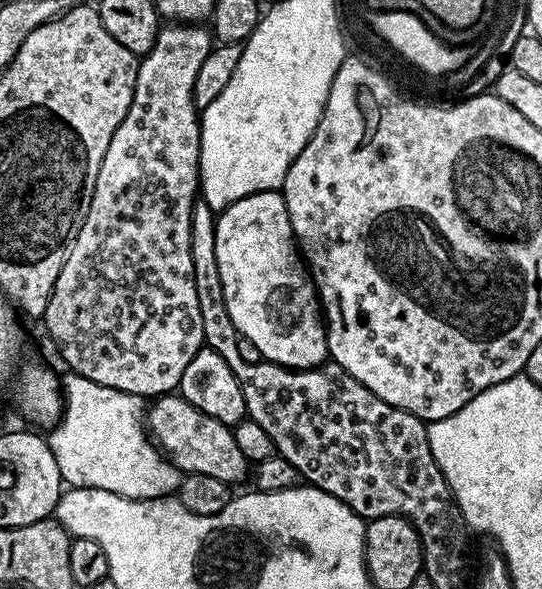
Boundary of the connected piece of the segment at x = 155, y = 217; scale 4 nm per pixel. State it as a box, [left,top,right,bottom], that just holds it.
[42,22,213,400]

